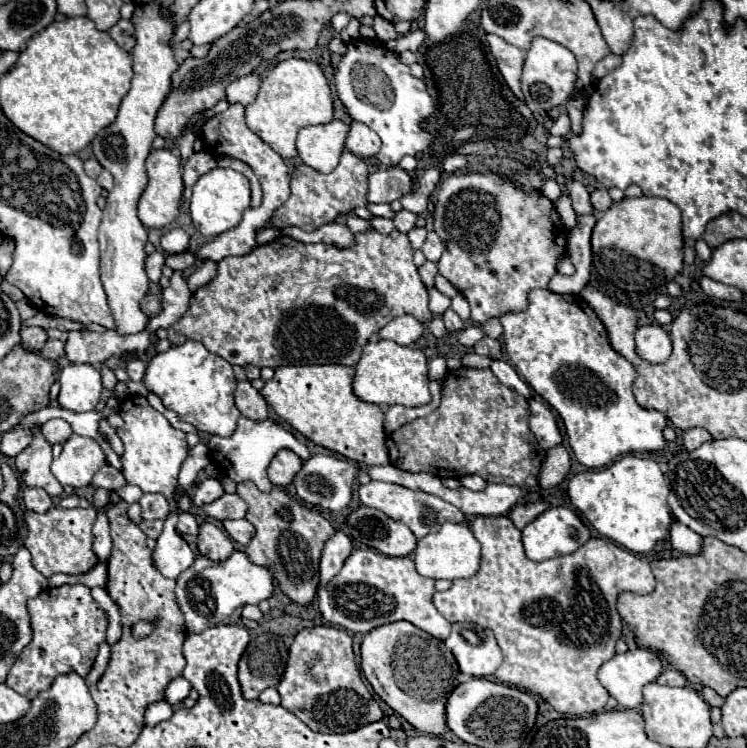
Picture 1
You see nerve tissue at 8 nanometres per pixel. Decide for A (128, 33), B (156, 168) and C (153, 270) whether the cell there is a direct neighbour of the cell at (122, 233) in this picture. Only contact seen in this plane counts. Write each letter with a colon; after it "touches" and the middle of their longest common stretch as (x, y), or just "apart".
A: touches (134, 34)
B: touches (143, 191)
C: touches (146, 270)

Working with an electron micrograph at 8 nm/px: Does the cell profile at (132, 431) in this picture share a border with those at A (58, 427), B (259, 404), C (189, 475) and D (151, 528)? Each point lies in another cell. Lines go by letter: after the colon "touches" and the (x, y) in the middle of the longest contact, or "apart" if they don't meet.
A: apart
B: apart
C: touches (181, 467)
D: apart

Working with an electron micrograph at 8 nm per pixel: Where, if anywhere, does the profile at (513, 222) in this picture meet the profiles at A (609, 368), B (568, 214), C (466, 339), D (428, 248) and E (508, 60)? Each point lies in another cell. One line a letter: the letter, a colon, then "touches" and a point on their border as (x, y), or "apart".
A: touches (527, 303)
B: touches (560, 218)
C: touches (476, 324)
D: touches (442, 241)
E: apart

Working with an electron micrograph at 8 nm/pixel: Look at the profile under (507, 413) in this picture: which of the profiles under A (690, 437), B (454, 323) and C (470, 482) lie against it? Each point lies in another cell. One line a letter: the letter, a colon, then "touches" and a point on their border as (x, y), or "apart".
A: apart
B: apart
C: touches (474, 473)

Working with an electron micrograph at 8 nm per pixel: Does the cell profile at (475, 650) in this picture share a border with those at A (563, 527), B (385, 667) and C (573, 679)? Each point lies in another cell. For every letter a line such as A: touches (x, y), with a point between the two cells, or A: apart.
A: apart
B: touches (452, 655)
C: touches (494, 637)

